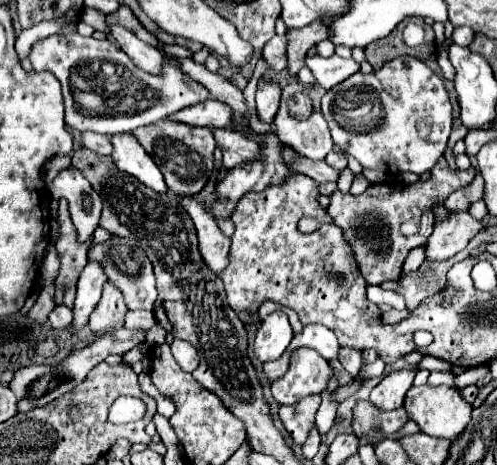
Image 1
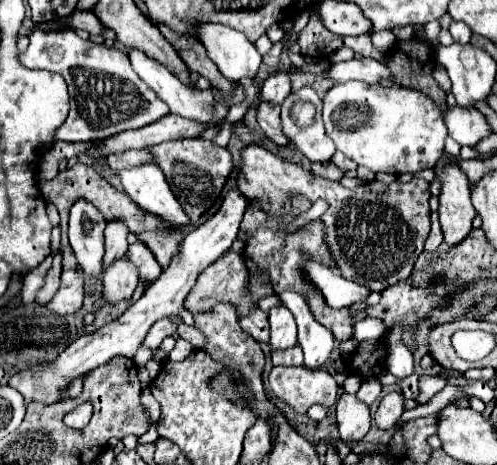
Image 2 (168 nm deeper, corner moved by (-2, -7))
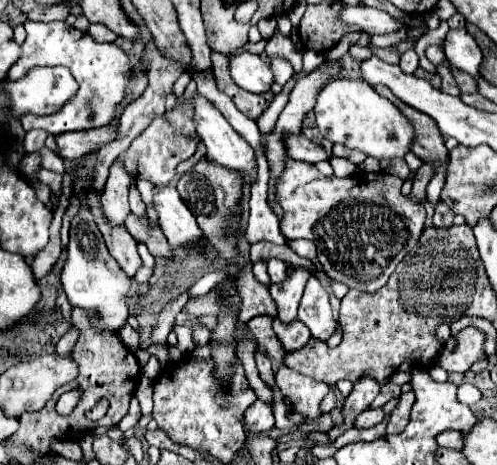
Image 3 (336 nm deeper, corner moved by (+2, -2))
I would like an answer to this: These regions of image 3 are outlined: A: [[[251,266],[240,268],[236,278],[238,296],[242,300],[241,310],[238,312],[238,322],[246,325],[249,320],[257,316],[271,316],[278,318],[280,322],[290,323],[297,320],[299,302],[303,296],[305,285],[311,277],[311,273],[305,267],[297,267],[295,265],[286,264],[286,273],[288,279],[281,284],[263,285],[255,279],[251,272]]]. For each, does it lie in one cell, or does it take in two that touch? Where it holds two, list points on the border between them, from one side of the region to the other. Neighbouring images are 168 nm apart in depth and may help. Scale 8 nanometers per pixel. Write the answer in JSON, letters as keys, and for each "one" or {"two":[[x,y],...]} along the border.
{"A":{"two":[[269,286],[270,296],[277,308],[276,316]]}}

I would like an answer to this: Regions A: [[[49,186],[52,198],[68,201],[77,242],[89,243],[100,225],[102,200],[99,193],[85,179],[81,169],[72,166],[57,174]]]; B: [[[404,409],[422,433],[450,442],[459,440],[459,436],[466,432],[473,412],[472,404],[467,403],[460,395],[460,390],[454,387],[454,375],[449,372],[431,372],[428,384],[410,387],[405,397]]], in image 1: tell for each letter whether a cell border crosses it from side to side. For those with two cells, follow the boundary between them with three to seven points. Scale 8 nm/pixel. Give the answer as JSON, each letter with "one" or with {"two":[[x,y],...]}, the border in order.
{"A":"one","B":{"two":[[428,385],[450,384],[453,386]]}}

